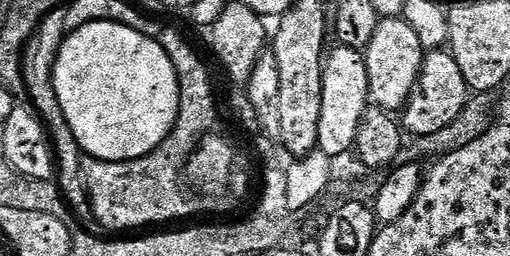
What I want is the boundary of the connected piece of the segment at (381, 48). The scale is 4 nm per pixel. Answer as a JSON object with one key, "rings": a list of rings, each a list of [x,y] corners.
{"rings":[[[399,16],[381,19],[374,38],[370,40],[370,46],[363,49],[363,54],[366,74],[370,78],[368,94],[371,103],[387,112],[399,113],[416,89],[426,55],[418,34],[414,34],[414,26],[410,26]]]}

